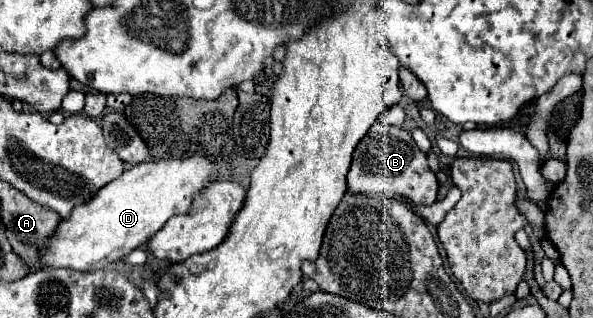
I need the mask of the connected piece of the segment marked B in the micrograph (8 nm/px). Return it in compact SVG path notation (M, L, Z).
M377 120L369 132L361 138L353 152L353 162L347 174L349 192L355 194L383 194L383 196L405 196L415 204L433 204L439 194L439 180L429 168L427 154L417 148L411 132L401 126L385 124Z

